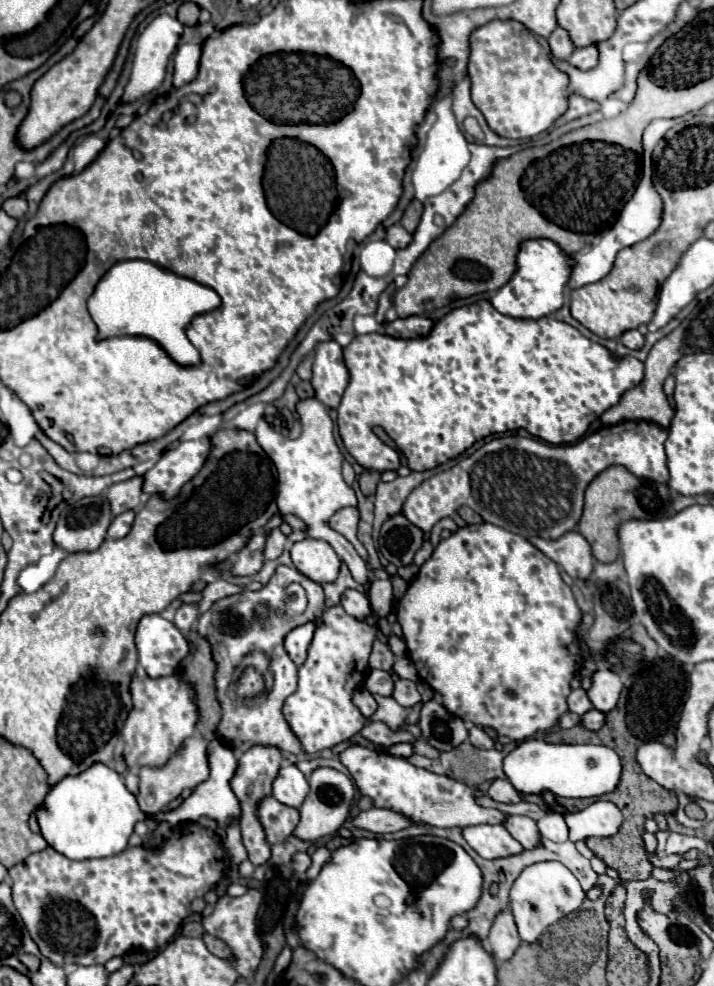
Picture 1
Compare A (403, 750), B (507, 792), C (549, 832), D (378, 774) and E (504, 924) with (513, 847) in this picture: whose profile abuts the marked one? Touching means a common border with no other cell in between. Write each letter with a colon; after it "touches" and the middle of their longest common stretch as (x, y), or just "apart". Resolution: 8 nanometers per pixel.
A: apart
B: apart
C: apart
D: touches (482, 823)
E: apart

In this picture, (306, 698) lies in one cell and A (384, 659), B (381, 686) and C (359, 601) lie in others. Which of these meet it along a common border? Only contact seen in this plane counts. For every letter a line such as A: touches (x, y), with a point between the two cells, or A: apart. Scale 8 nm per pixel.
A: touches (370, 652)
B: touches (365, 677)
C: touches (349, 614)

